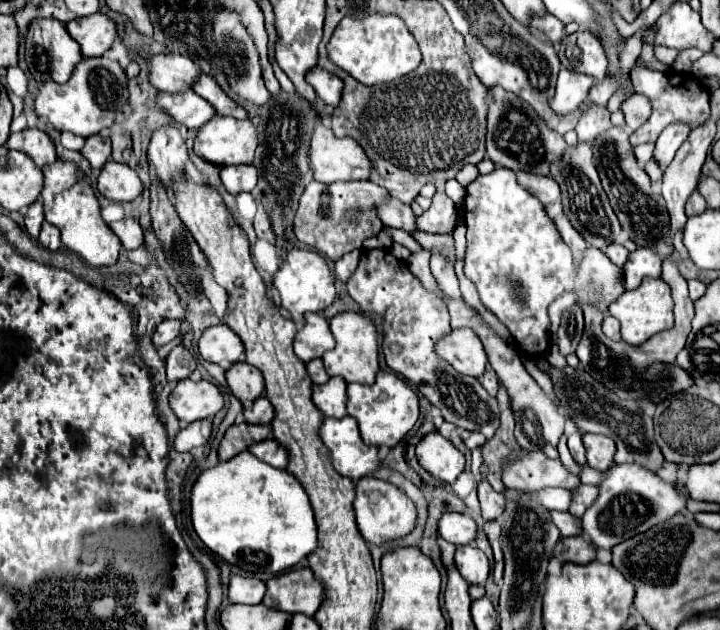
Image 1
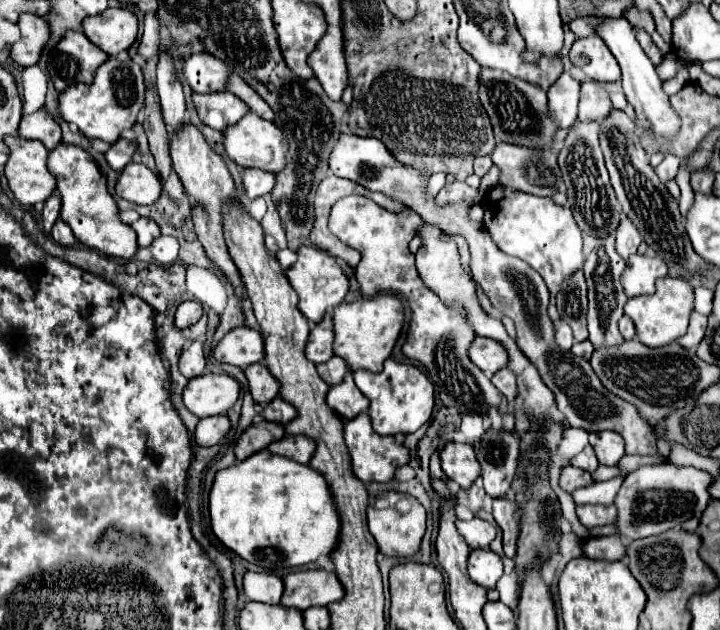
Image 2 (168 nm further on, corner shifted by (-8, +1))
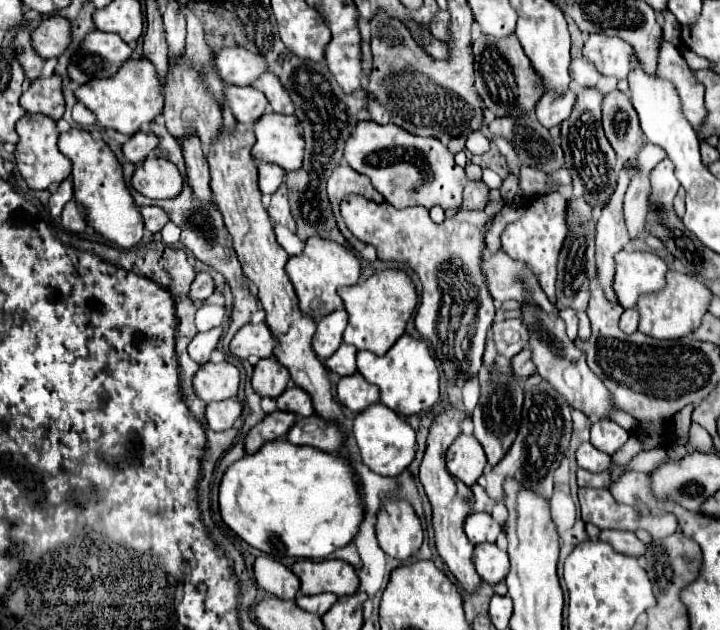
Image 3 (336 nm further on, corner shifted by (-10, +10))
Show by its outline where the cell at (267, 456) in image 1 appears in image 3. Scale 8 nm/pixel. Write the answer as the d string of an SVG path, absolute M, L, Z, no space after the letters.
M316 414L308 418L300 418L286 434L286 440L290 444L312 446L322 452L338 452L344 444L342 430L336 424L326 422Z

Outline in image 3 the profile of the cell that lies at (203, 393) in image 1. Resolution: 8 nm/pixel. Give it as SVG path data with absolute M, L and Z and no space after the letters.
M208 362L200 366L200 370L194 374L192 380L194 394L206 404L236 396L238 384L240 384L240 372L230 362L220 362L220 364Z

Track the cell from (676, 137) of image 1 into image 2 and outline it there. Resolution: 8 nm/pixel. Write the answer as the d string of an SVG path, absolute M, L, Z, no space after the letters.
M666 155L664 161L656 167L656 175L660 177L660 181L666 185L668 181L672 181L678 173L678 165L680 165L680 159L674 157L674 155Z

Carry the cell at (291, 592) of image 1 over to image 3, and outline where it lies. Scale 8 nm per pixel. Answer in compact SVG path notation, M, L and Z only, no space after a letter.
M298 560L292 572L300 578L300 592L306 596L322 592L352 596L360 586L356 570L344 560Z

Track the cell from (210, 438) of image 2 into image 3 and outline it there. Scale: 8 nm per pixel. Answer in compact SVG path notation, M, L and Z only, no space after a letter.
M228 398L224 402L210 402L206 406L206 422L208 422L208 428L214 432L232 428L240 414L242 414L240 398Z

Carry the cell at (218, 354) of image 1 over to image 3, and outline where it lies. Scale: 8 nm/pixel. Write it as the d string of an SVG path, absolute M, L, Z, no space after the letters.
M244 324L230 342L230 352L242 360L256 356L256 358L270 358L276 346L274 336L270 334L268 326L262 324Z

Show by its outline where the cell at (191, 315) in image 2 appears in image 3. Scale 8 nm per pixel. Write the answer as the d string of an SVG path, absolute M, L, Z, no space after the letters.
M200 272L200 274L196 274L196 278L194 278L192 286L190 286L190 294L188 296L190 296L192 302L202 304L208 296L212 296L212 292L214 292L214 282L212 282L210 274Z

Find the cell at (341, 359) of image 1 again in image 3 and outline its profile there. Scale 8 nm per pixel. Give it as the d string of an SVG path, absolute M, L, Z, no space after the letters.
M384 270L362 284L340 288L338 290L344 308L348 312L348 326L344 330L344 342L356 346L358 350L370 350L376 356L388 352L390 346L404 334L406 322L410 320L416 308L416 288L406 272L402 270Z

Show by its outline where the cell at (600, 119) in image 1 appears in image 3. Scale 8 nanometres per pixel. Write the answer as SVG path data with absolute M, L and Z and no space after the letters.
M574 58L570 64L570 78L572 86L576 88L594 88L600 80L600 72L594 68L594 64L586 62L584 58Z

